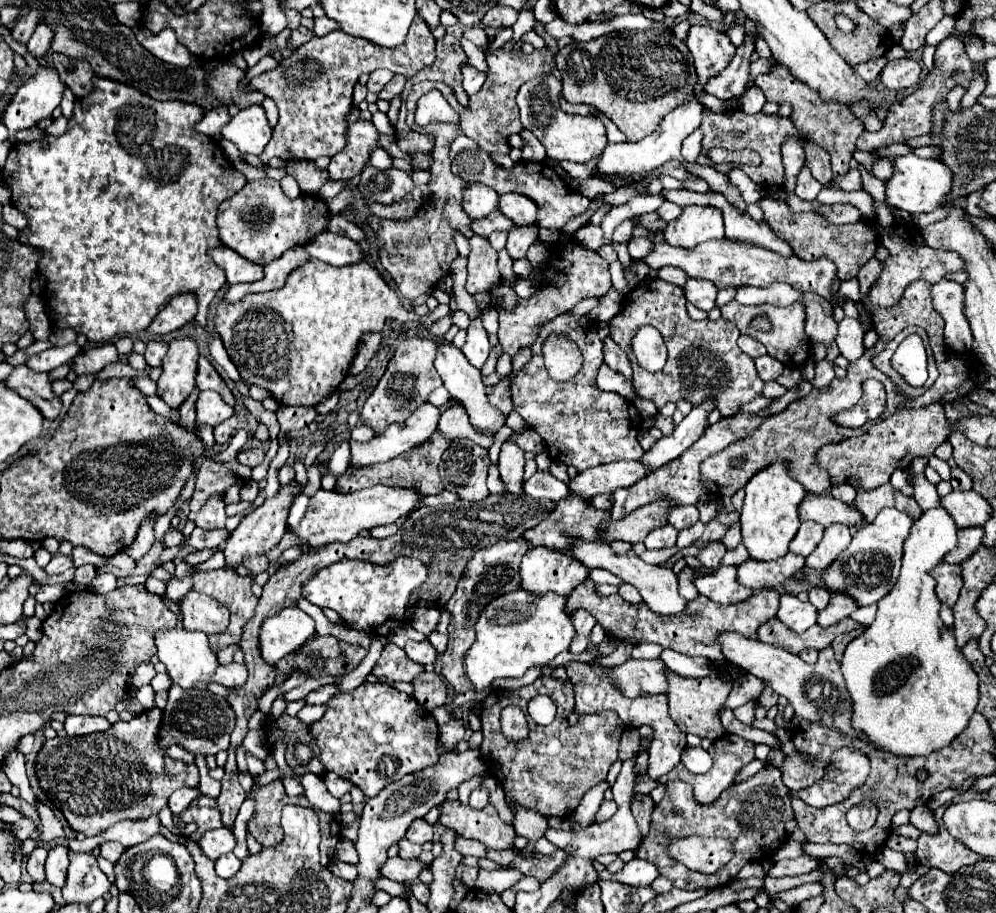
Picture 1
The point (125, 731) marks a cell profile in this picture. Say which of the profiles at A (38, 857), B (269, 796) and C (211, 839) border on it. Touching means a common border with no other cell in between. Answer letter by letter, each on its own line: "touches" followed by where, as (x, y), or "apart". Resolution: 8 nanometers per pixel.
A: apart
B: apart
C: apart

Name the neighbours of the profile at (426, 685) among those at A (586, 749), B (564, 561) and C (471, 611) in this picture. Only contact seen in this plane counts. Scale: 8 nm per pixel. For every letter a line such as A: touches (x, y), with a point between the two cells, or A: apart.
A: apart
B: apart
C: touches (445, 682)

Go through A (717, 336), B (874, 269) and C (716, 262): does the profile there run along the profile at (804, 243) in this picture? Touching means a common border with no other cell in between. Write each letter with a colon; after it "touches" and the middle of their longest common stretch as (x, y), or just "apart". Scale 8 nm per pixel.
A: apart
B: touches (863, 265)
C: touches (818, 258)

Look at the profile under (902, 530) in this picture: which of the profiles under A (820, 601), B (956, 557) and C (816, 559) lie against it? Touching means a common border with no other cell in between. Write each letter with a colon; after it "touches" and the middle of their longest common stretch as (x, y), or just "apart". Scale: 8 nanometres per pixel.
A: touches (825, 589)
B: apart
C: touches (837, 555)

